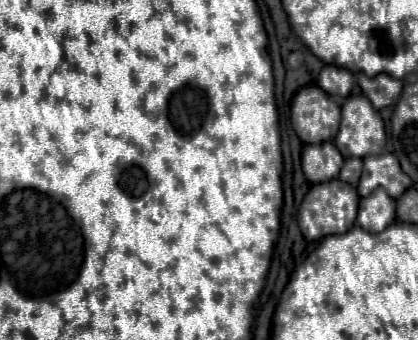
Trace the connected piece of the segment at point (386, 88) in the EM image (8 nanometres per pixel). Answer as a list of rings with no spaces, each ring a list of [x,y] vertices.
[[[358,74],[358,84],[366,98],[370,98],[376,110],[392,106],[398,102],[398,94],[402,92],[402,82],[390,78],[388,74],[378,74],[368,78],[366,74]]]

